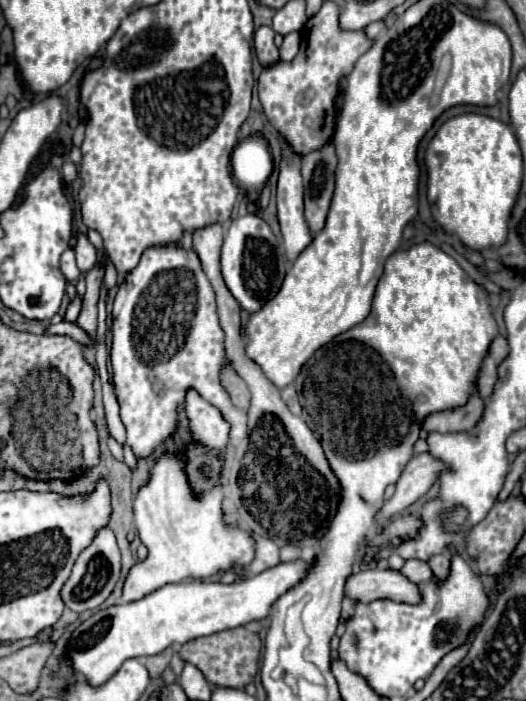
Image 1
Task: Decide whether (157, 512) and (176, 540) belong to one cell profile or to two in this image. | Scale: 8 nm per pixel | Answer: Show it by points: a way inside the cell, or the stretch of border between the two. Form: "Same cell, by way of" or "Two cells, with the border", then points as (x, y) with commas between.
Same cell, by way of (168, 526)

